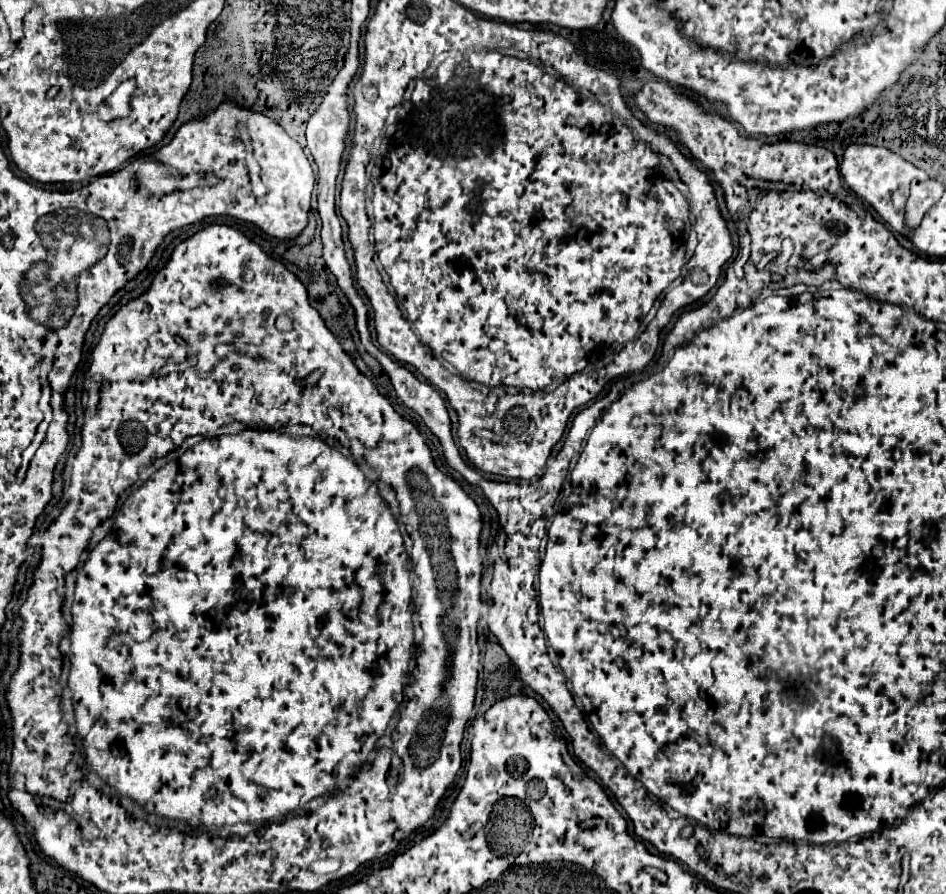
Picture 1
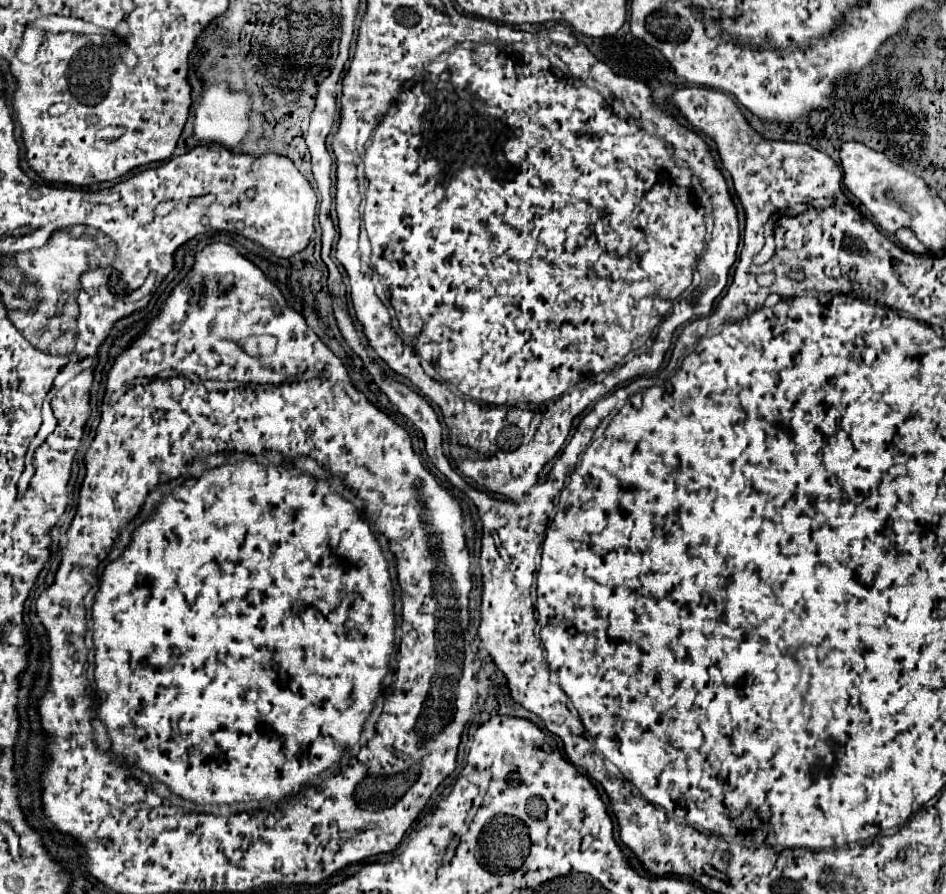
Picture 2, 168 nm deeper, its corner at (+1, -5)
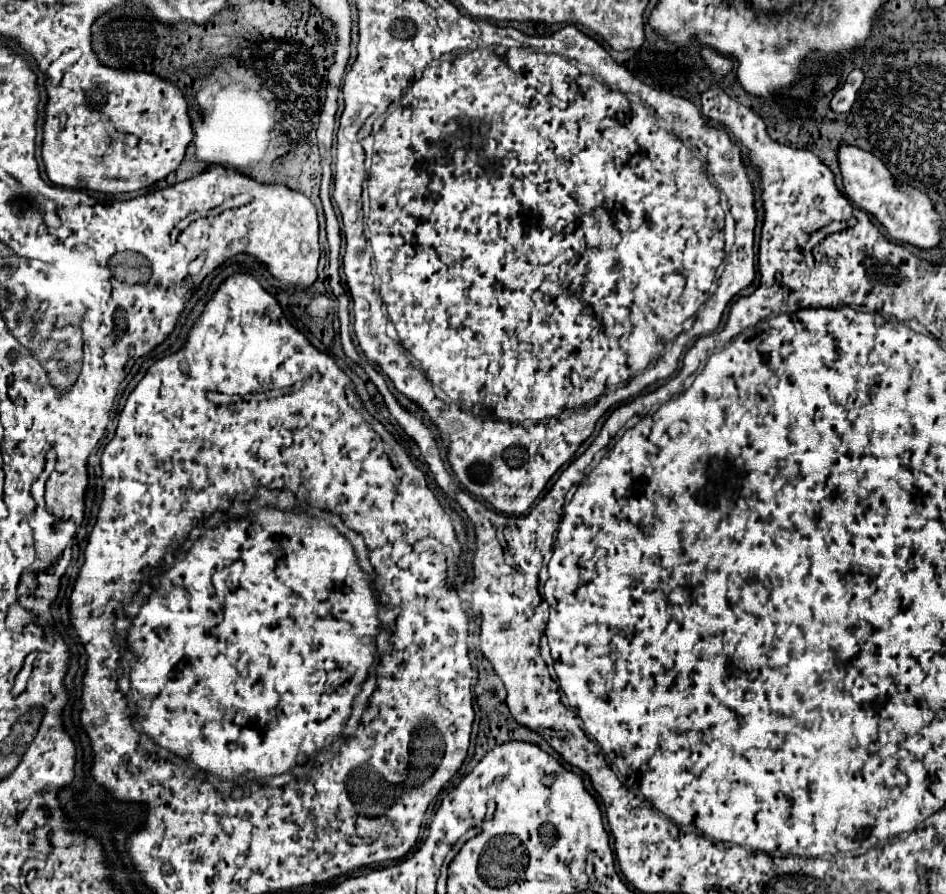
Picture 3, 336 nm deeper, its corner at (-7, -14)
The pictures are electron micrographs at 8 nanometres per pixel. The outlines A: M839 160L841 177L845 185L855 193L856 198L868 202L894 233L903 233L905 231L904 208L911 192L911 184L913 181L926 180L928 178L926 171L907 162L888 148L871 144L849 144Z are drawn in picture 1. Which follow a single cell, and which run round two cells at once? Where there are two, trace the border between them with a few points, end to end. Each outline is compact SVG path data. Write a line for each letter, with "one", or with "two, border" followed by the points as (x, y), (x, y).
A: one

